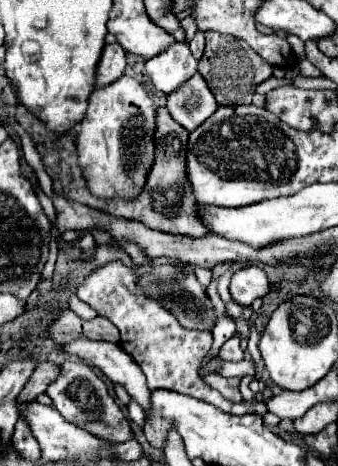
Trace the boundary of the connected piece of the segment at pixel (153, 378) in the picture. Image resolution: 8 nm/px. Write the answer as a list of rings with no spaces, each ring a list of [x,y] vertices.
[[[119,260],[109,262],[83,278],[83,282],[77,286],[77,296],[83,302],[87,302],[93,310],[97,310],[99,316],[113,320],[113,324],[121,332],[121,348],[129,356],[133,356],[133,360],[141,366],[143,374],[147,376],[149,388],[167,388],[181,394],[189,394],[217,406],[227,414],[253,412],[263,416],[268,411],[266,405],[260,402],[255,402],[253,406],[245,402],[233,404],[225,400],[217,390],[209,388],[203,382],[203,378],[199,378],[197,370],[201,368],[201,362],[213,344],[211,332],[183,328],[179,320],[161,306],[159,300],[153,300],[143,292],[137,292],[137,274],[133,268],[121,264]]]

